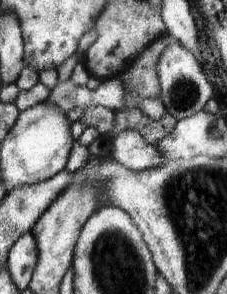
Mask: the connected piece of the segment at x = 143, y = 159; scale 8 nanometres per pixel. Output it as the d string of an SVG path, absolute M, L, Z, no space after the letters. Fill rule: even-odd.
M122 130L110 137L110 151L114 160L130 172L142 172L164 164L164 160L160 160L158 148L147 144L134 130Z

